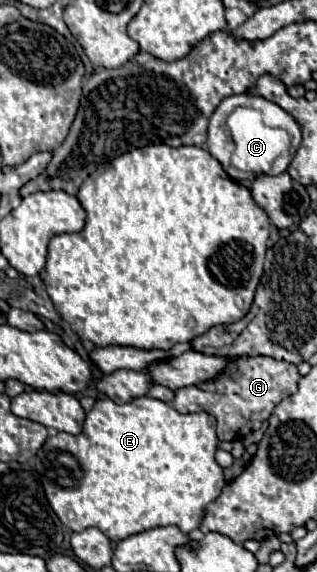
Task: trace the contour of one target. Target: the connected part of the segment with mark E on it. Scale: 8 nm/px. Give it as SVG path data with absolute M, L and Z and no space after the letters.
M108 396L98 398L86 414L82 432L70 436L58 432L48 436L36 452L34 468L40 474L46 498L60 522L72 532L90 526L100 528L112 542L124 540L136 532L174 524L184 534L196 530L204 518L206 506L220 496L224 486L224 470L214 460L218 448L216 418L206 412L180 414L170 404L140 396L126 404L114 404Z

